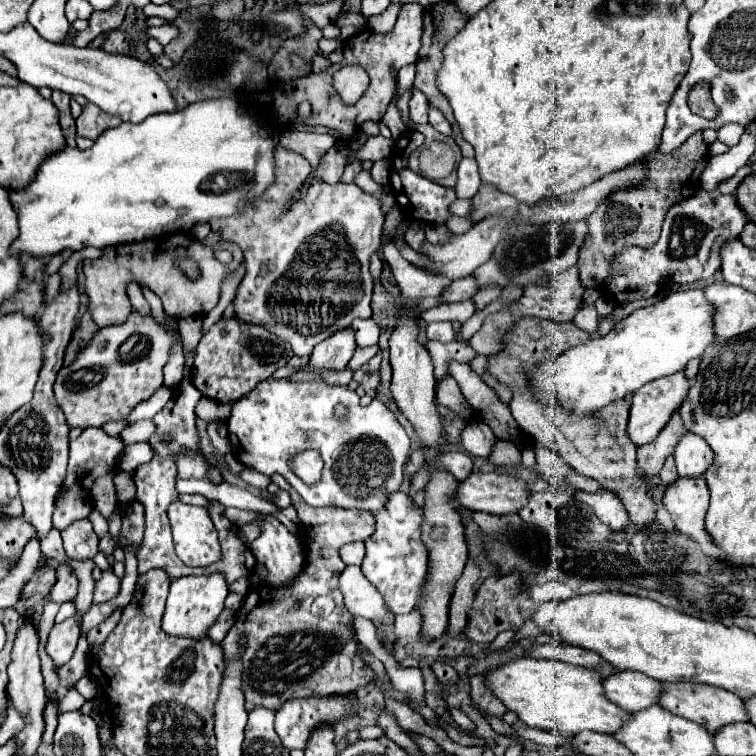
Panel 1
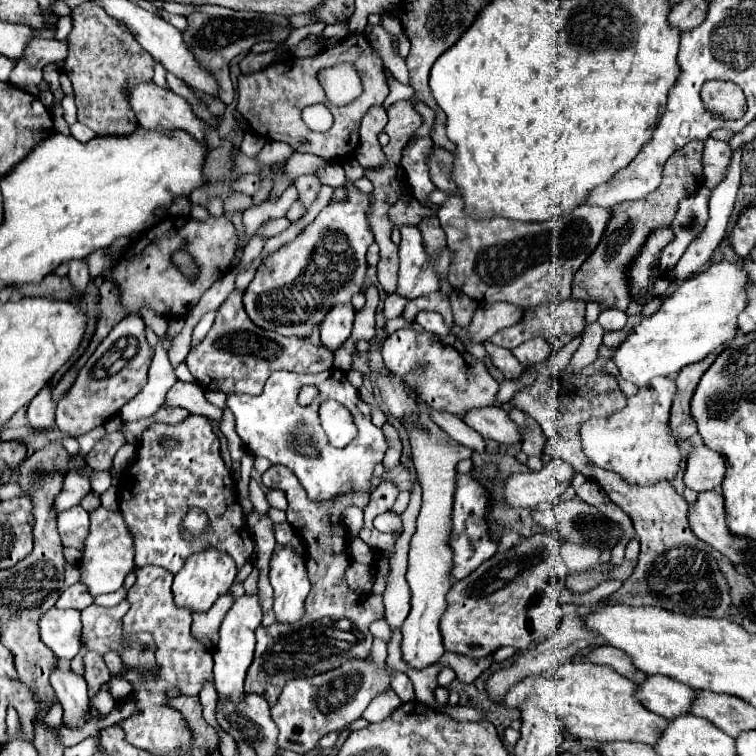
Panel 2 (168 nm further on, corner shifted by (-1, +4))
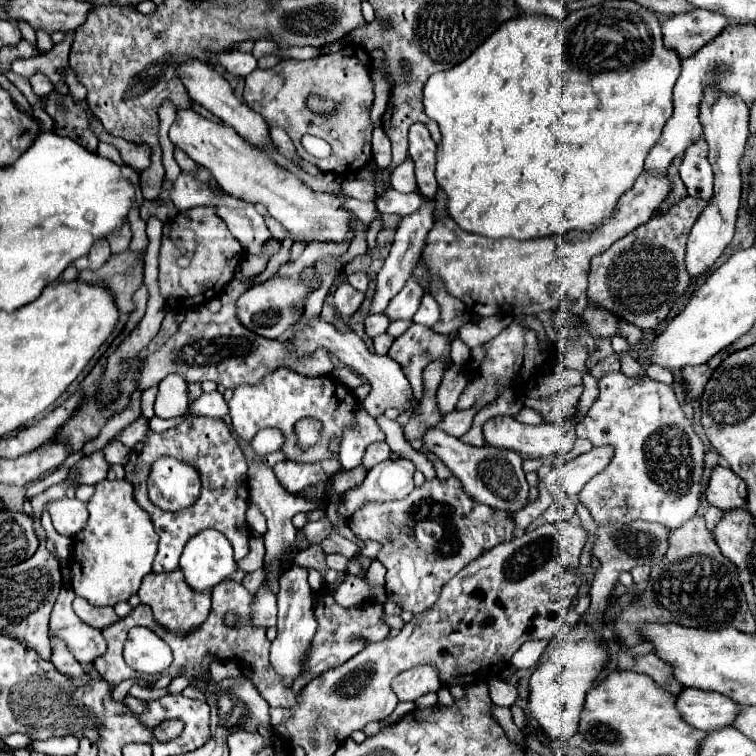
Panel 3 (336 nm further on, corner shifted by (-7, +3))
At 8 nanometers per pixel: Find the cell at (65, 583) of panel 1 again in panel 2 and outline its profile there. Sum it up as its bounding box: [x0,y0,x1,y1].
[55,581,93,611]

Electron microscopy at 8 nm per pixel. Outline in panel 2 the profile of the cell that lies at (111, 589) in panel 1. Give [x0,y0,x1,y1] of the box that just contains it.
[79,507,133,595]

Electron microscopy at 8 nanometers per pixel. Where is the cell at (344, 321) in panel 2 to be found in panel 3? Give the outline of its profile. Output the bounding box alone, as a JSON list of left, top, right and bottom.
[333,282,363,318]

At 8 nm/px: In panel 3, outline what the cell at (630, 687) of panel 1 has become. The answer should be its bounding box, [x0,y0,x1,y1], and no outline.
[677,688,741,732]

